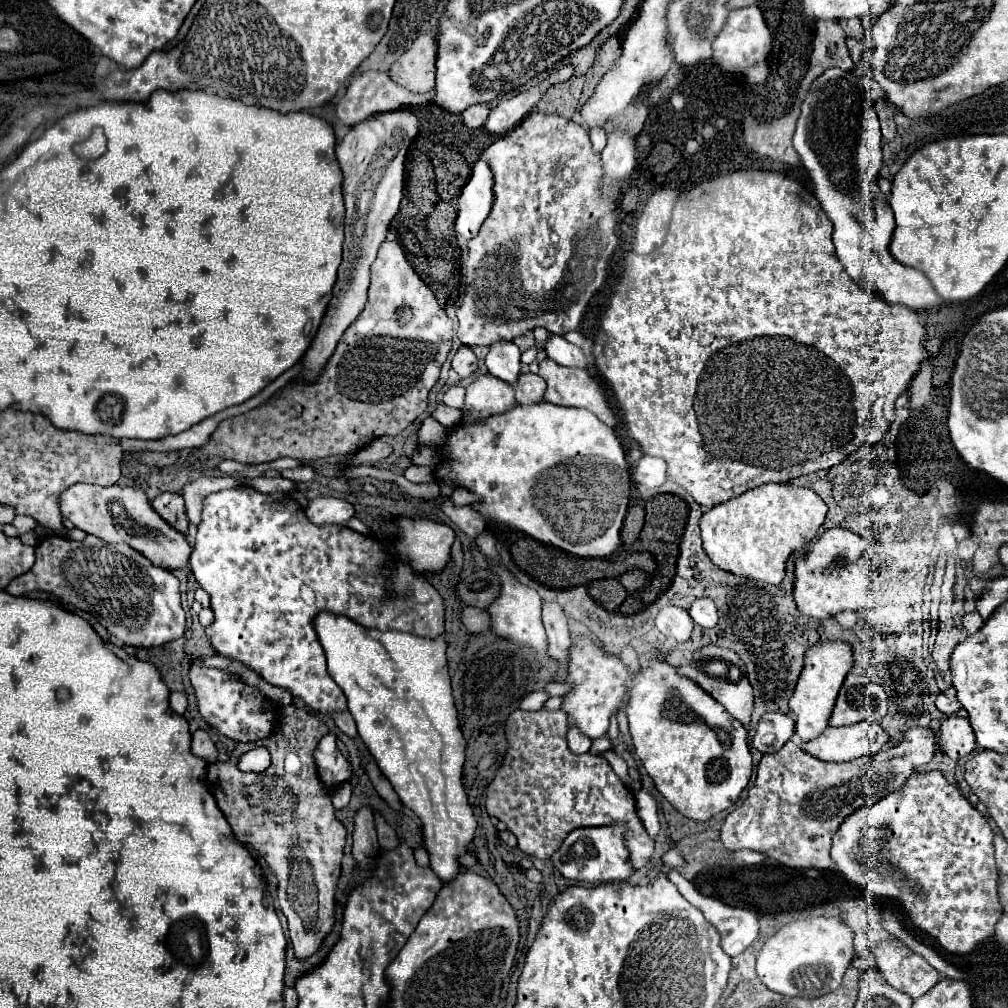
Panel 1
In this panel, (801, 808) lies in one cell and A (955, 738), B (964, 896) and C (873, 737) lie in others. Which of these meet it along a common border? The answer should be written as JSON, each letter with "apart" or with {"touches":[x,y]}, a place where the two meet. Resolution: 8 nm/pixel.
{"A":{"touches":[936,739]},"B":{"touches":[862,807]},"C":{"touches":[840,761]}}

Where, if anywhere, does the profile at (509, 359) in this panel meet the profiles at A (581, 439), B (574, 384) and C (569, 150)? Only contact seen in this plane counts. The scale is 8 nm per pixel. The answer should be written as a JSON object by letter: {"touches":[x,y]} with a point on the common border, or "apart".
{"A":"apart","B":"apart","C":{"touches":[499,340]}}

